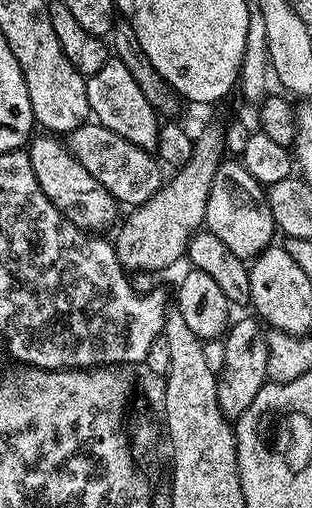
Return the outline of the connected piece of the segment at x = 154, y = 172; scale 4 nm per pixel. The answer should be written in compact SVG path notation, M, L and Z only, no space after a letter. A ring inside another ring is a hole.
M87 123L76 127L76 131L68 135L68 148L80 167L84 167L84 171L88 171L88 175L92 175L92 179L103 185L123 206L144 204L164 184L163 166L153 152L136 147L136 143L128 143L128 139L116 135L116 131L108 131L103 125Z

